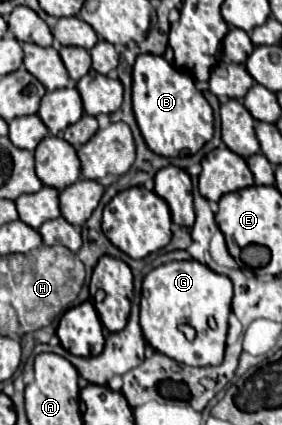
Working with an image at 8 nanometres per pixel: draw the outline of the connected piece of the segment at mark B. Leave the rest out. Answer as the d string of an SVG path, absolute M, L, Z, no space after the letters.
M140 55L132 69L132 105L146 145L164 157L188 157L198 153L214 133L212 107L194 87L186 71L178 71L164 57Z

